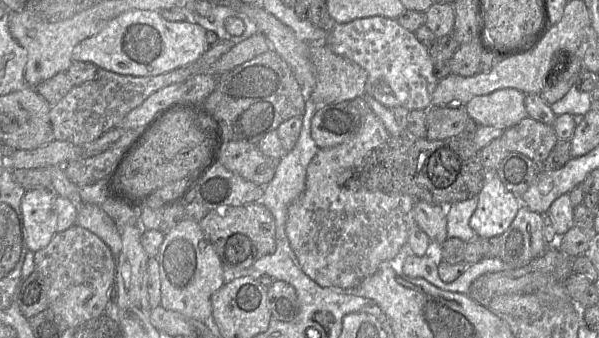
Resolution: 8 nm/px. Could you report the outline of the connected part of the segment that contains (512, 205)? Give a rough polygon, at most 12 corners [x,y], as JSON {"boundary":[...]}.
{"boundary":[[489,174],[470,227],[479,238],[502,235],[522,206]]}

